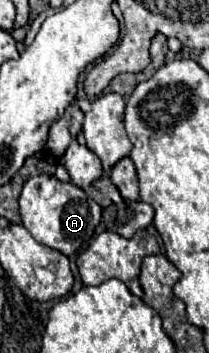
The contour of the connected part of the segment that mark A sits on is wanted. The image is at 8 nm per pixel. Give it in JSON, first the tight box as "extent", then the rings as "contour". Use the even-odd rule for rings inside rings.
{"extent":[19,175,101,255],"contour":[[[53,175],[31,177],[21,191],[19,211],[23,227],[33,235],[35,241],[61,251],[63,255],[73,255],[83,245],[87,245],[101,221],[101,207],[77,185],[63,183]]]}

